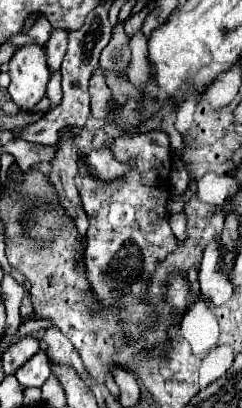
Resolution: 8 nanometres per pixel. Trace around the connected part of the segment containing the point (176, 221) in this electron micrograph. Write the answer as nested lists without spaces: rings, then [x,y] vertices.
[[[184,212],[170,216],[170,226],[172,226],[172,232],[174,232],[174,236],[176,236],[178,242],[186,240],[186,222],[187,219]]]

